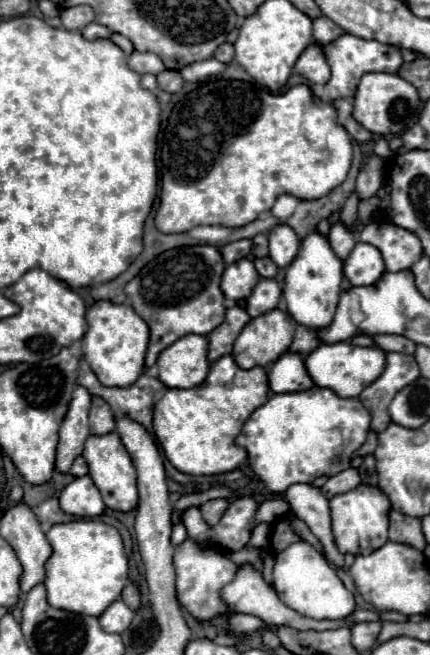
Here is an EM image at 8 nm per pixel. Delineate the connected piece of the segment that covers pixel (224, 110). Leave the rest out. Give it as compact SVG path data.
M211 78L207 82L203 82L199 88L191 90L189 94L185 94L173 108L171 116L169 116L169 124L163 132L163 148L161 148L161 164L163 164L163 174L161 174L161 196L159 196L159 210L155 214L155 226L159 232L163 234L175 234L175 232L189 232L195 226L227 226L227 228L241 228L249 222L253 222L261 212L269 212L273 202L277 200L277 196L281 194L291 194L295 198L301 200L315 200L321 198L325 194L329 194L335 186L339 186L349 172L351 160L353 160L353 148L351 148L351 140L349 134L343 126L337 124L335 120L335 108L331 104L321 102L317 96L313 96L313 92L309 90L309 86L305 84L297 84L291 86L287 92L283 94L271 94L267 90L259 90L257 86L253 86L251 82L243 82L243 80L227 80L227 78Z

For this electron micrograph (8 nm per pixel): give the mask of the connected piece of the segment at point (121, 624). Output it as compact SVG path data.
M115 600L101 616L99 616L99 624L105 632L123 632L125 628L129 628L133 620L133 610L123 602L123 600Z

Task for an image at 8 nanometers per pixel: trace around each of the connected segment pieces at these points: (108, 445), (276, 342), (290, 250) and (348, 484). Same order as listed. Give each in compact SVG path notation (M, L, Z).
M109 432L109 434L91 434L85 442L85 450L83 450L83 458L87 460L89 466L89 476L93 478L95 486L99 488L103 502L107 508L111 510L119 510L119 512L129 512L131 508L137 506L137 476L135 476L135 468L131 464L131 458L119 438L117 432Z
M275 308L245 324L235 340L233 358L241 368L267 366L291 346L293 334L295 320Z
M277 224L269 234L269 256L279 266L285 268L299 252L299 238L287 224Z
M347 468L347 470L339 472L337 476L331 476L331 478L325 482L325 486L321 488L321 494L323 494L325 498L333 498L333 496L337 496L337 494L343 494L343 492L353 490L359 482L361 482L359 472L357 472L355 468Z

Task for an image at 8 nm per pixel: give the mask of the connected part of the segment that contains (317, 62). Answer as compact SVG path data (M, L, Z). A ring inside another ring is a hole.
M313 42L309 44L295 64L295 72L307 78L311 84L327 84L331 70L325 58L325 44Z

